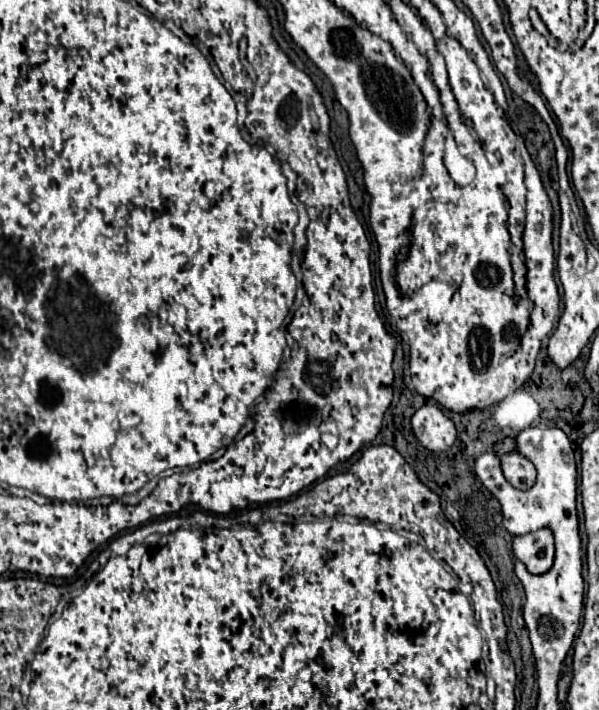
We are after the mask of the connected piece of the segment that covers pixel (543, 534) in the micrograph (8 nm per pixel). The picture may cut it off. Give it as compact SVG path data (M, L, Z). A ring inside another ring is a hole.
M538 530L538 532L518 536L518 548L514 548L514 540L512 540L512 552L514 552L514 558L524 562L524 566L528 568L530 574L546 574L552 568L552 558L554 558L552 532L550 530Z

